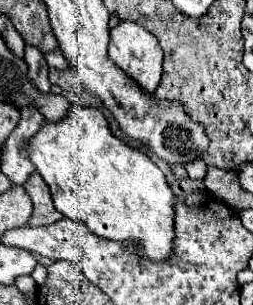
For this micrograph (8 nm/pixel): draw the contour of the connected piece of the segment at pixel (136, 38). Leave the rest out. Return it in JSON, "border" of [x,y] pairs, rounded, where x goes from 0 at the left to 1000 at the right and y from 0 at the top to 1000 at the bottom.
{"border":[[[474,69],[451,95],[435,95],[427,180],[482,233],[498,233],[553,285],[569,285],[569,298],[585,305],[617,298],[640,252],[640,167],[601,108],[585,108],[577,95],[545,89],[522,69]]]}

